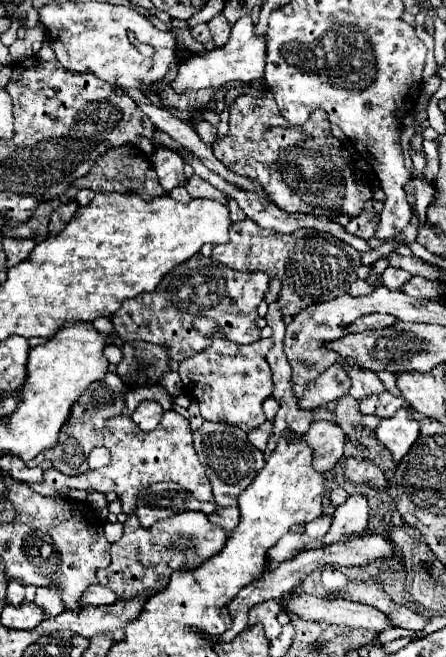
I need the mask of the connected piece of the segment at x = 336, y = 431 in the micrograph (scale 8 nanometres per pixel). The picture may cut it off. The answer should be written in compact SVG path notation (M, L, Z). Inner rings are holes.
M314 421L306 435L302 435L306 443L314 449L314 467L322 473L330 473L338 459L342 459L346 433L330 421Z

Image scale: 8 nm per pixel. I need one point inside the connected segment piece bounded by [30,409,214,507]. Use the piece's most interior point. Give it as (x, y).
(139, 459)

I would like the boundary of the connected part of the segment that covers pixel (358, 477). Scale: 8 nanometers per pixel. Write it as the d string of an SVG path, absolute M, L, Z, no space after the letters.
M350 457L350 459L346 461L346 471L344 471L344 475L346 475L346 479L350 479L352 483L364 483L364 481L368 481L370 485L374 485L374 487L378 487L378 489L384 489L384 487L388 485L384 473L382 473L378 467L374 467L374 465L372 465L368 459L364 459L364 457L358 457L358 459Z

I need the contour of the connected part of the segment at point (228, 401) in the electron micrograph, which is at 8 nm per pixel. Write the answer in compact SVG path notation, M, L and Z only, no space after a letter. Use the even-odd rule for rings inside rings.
M196 317L192 327L202 335L212 335L214 341L208 349L192 359L180 363L180 379L184 383L184 393L188 393L198 405L206 421L236 425L242 431L252 431L266 421L262 403L272 395L272 371L266 363L266 353L272 349L272 337L254 341L250 345L238 345L218 333L218 323L210 317Z

